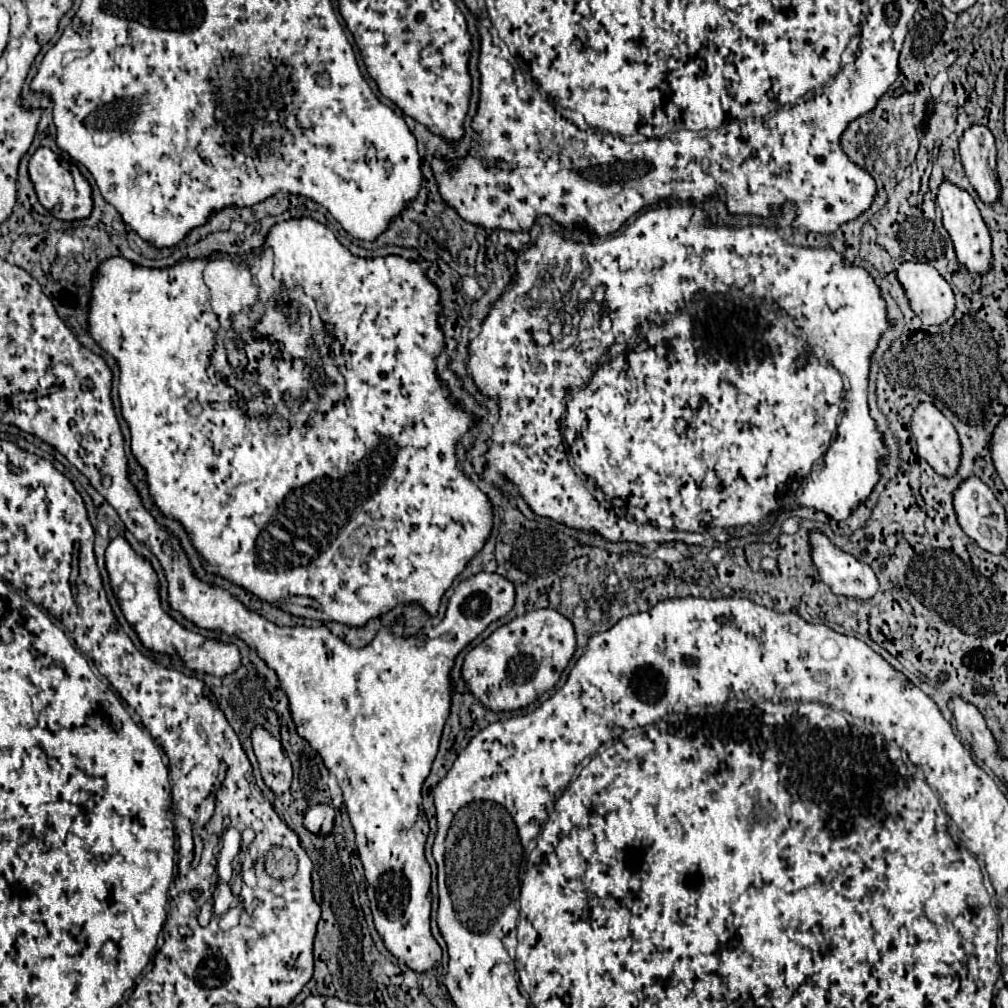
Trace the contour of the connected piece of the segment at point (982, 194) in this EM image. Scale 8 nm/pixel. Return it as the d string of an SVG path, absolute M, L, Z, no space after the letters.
M971 126L959 142L961 162L971 186L985 204L999 200L1001 184L997 176L995 138L985 126Z

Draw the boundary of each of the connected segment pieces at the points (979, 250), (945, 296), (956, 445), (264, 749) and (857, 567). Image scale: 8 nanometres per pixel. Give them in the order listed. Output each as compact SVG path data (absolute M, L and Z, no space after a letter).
M943 182L939 188L939 194L937 194L937 206L943 210L943 226L953 240L955 254L957 254L957 260L961 262L961 266L965 266L967 272L977 274L977 276L985 276L987 272L991 272L991 268L993 268L991 234L979 214L979 208L975 206L973 198L965 190L961 190L949 182Z
M905 262L905 266L899 266L897 270L897 278L923 324L937 326L953 316L953 288L933 266L927 266L925 262Z
M929 402L919 404L913 414L911 432L919 446L919 456L929 462L929 466L951 478L957 474L961 464L961 442L953 424Z
M263 726L253 728L251 740L265 784L277 794L289 790L293 772L291 772L289 756L285 754L281 742L273 738L273 734L269 734L269 730L265 730Z
M811 532L809 536L813 546L813 564L833 594L855 600L871 600L877 594L879 582L869 566L833 546L821 532Z

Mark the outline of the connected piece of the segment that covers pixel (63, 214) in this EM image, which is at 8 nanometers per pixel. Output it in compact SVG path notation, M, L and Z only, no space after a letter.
M39 148L31 160L29 160L29 176L35 186L39 202L57 218L63 222L73 222L73 220L83 220L89 218L93 210L93 200L91 200L91 186L89 182L81 176L79 168L75 164L63 164L59 158L49 150L49 148Z

